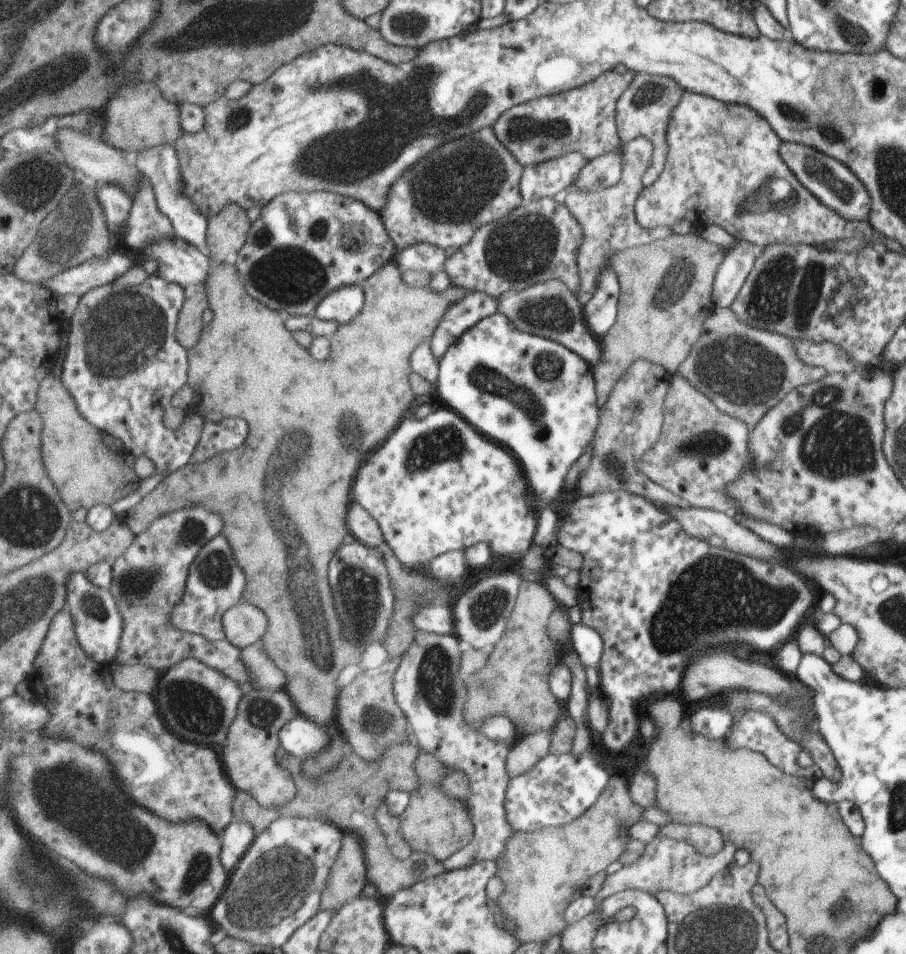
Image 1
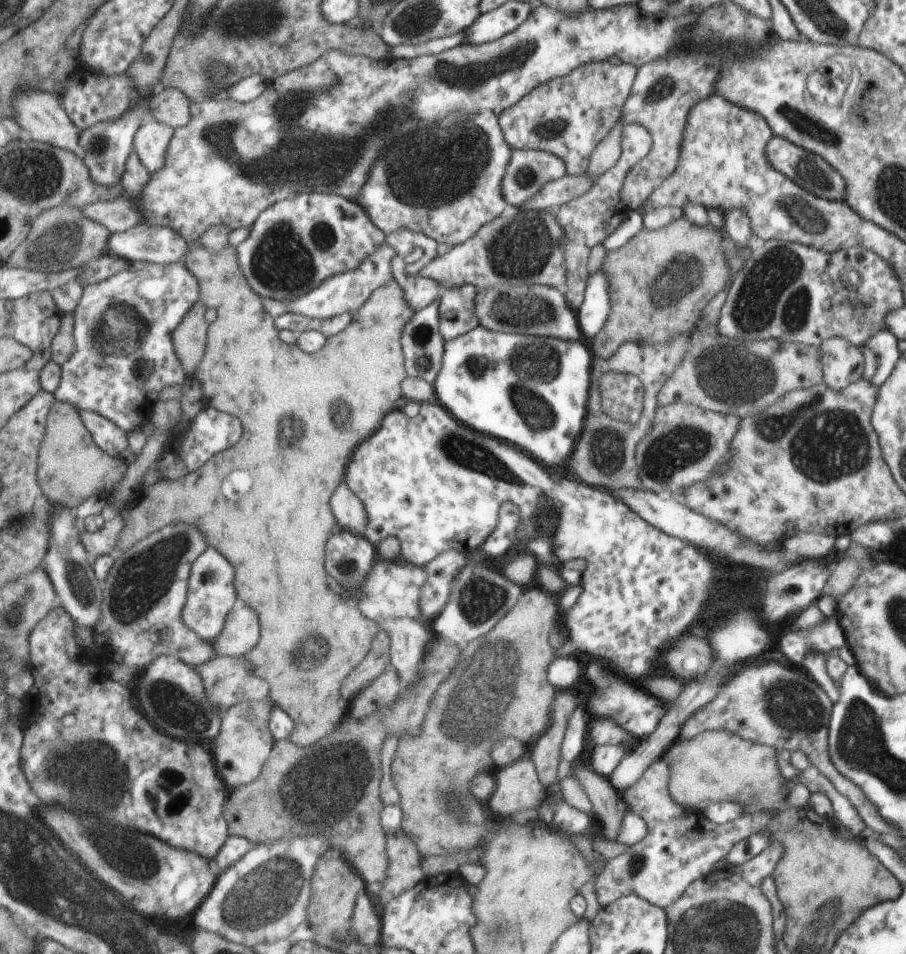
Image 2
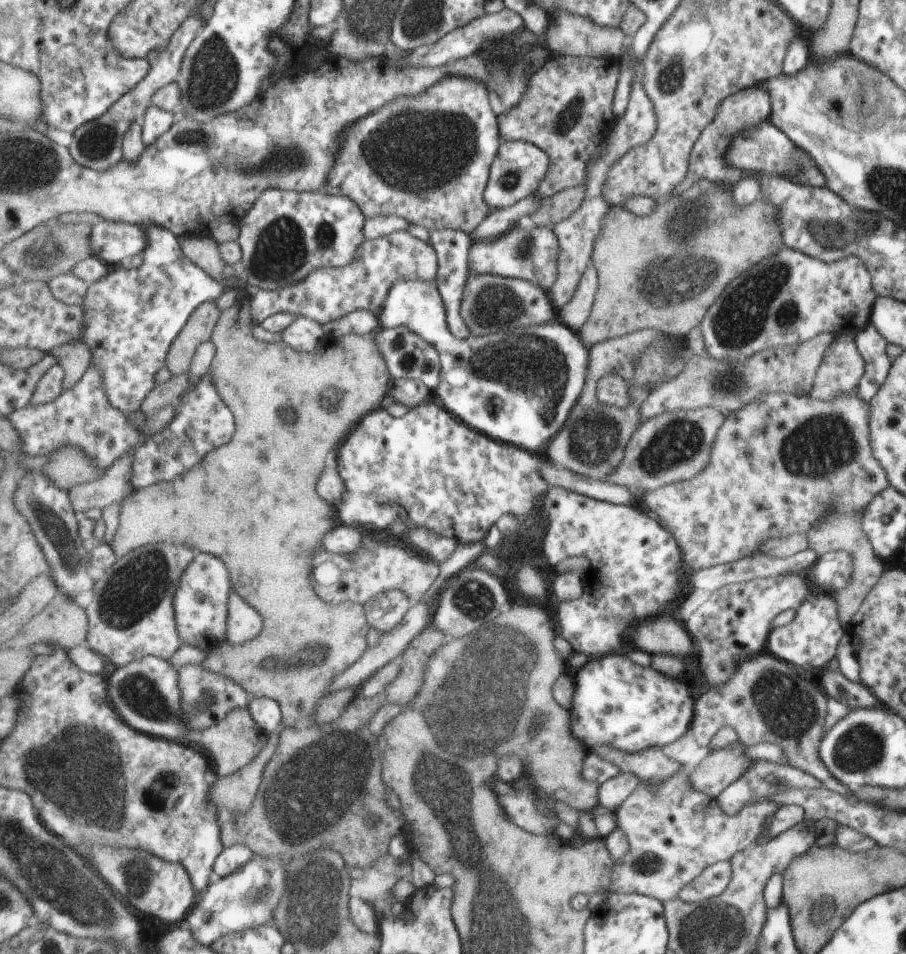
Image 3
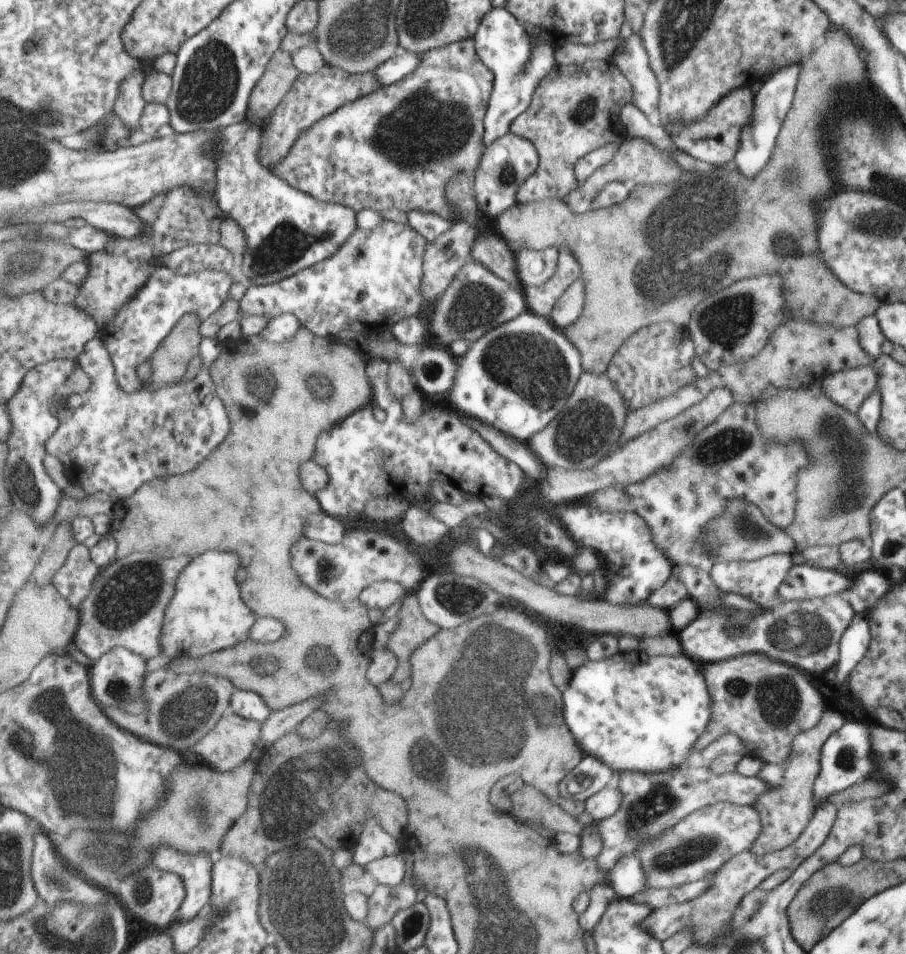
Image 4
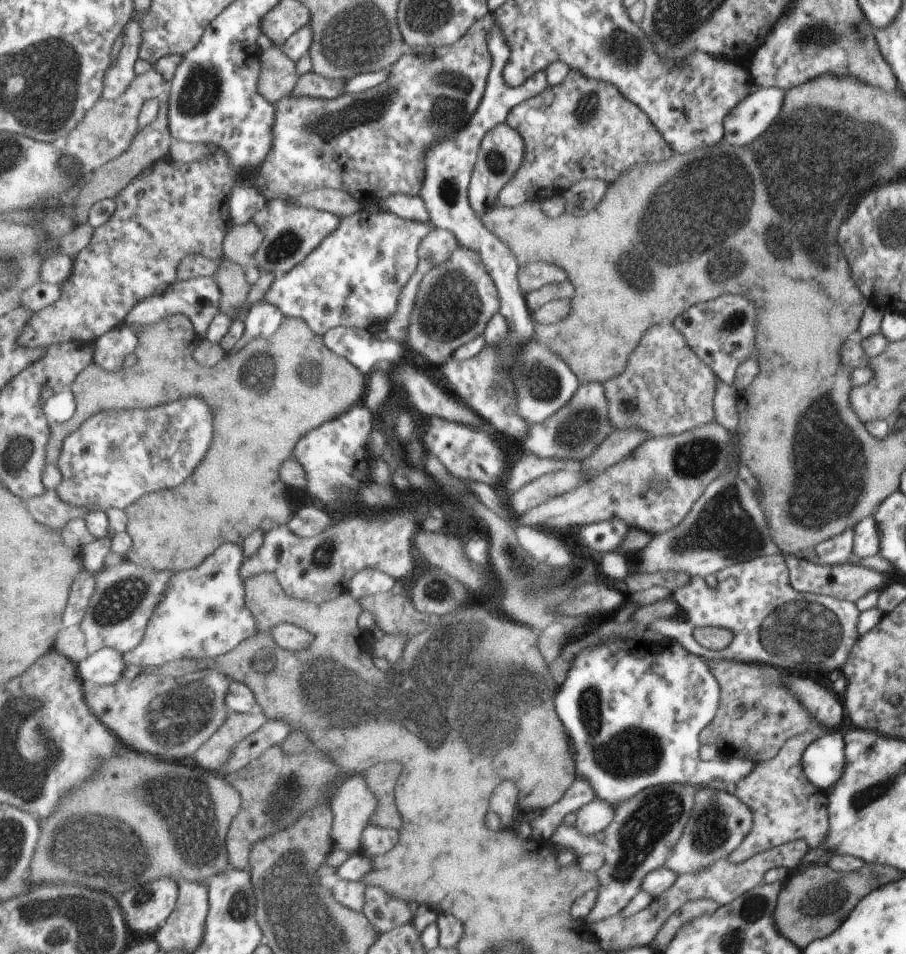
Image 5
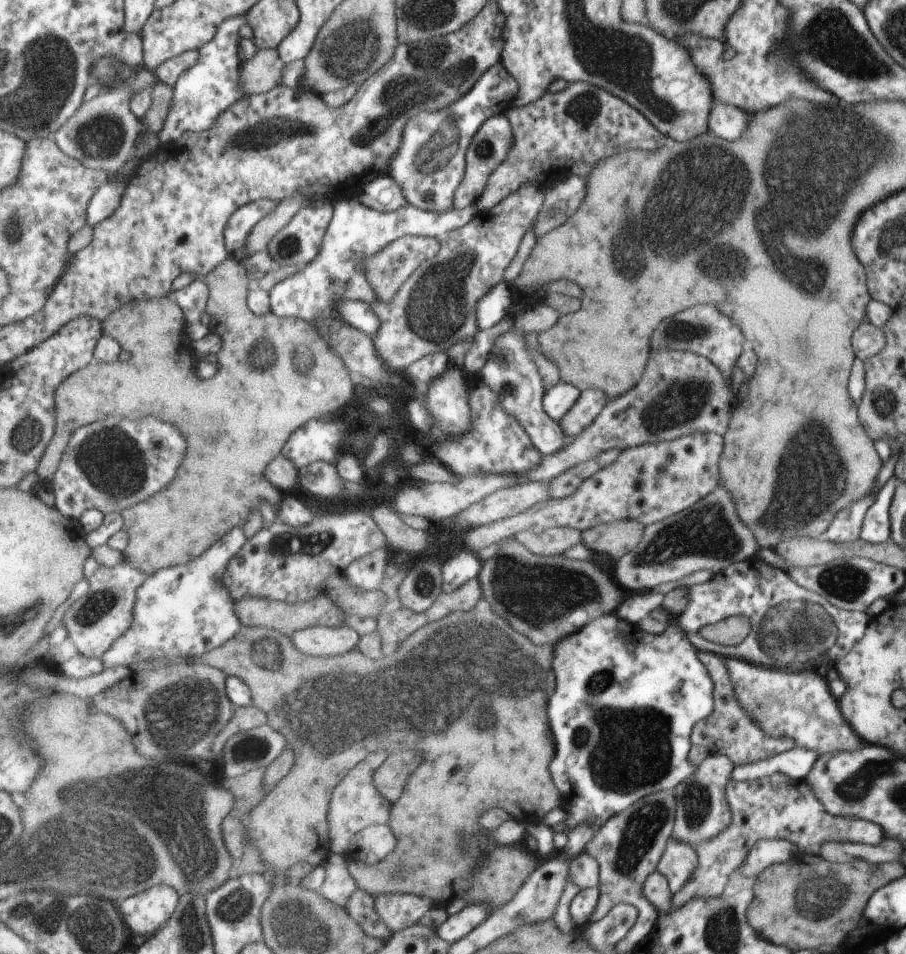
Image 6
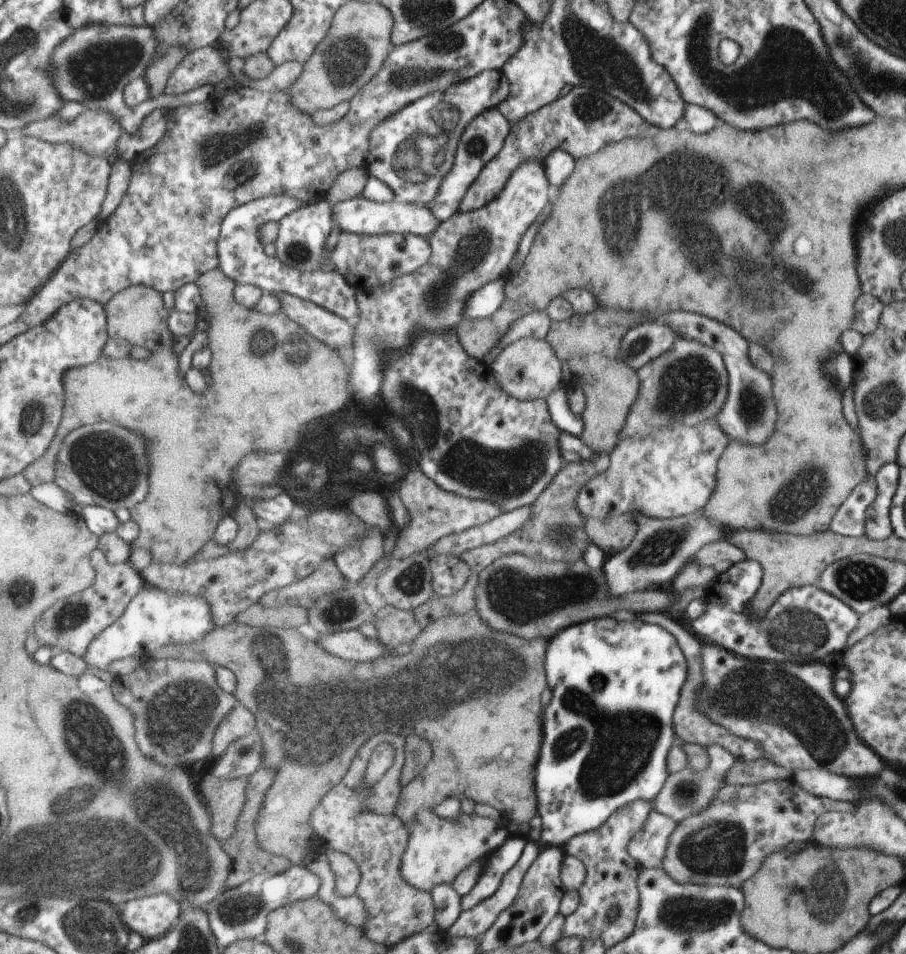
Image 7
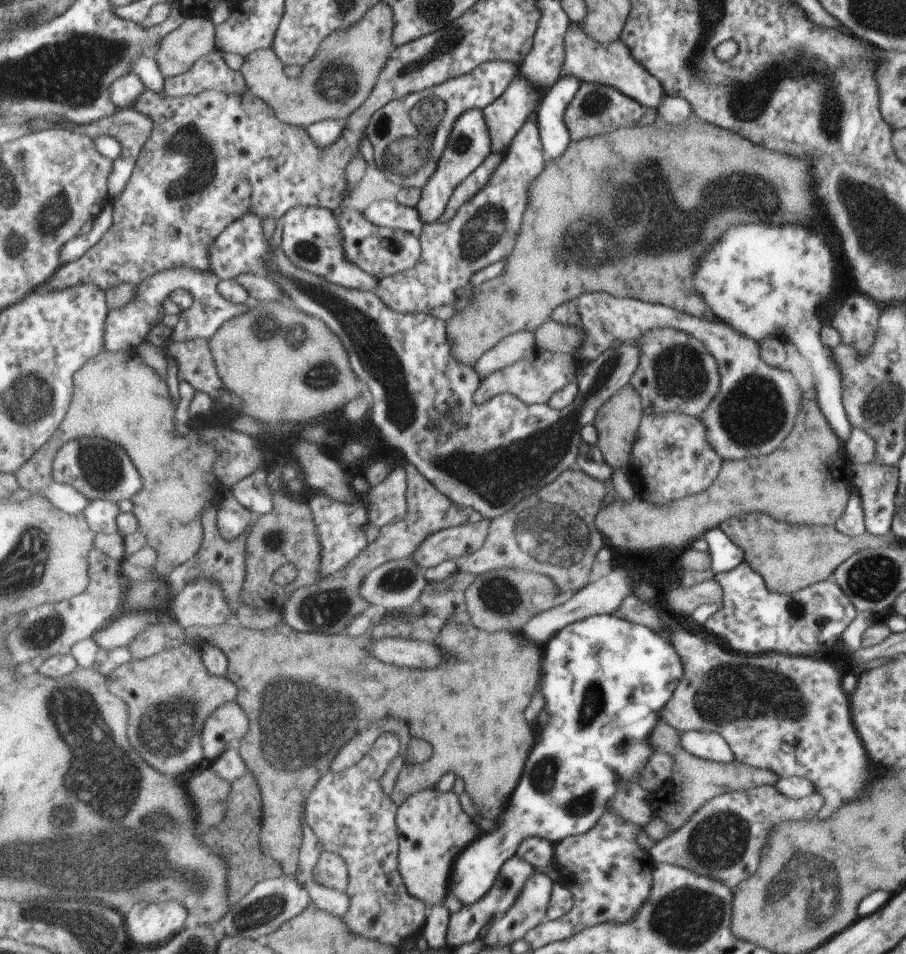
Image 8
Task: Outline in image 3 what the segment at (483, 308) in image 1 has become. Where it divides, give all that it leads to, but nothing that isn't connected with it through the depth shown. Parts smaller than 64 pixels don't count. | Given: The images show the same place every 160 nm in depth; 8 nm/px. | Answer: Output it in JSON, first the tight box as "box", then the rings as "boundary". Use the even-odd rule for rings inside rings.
{"box":[429,228,473,339],"boundary":[[[450,228],[433,229],[429,233],[429,242],[438,252],[439,268],[438,268],[438,289],[443,297],[448,318],[448,327],[452,333],[460,339],[466,339],[472,335],[470,328],[467,326],[465,319],[461,314],[462,298],[466,291],[467,281],[470,275],[469,255],[472,247],[473,239],[463,232],[463,230],[455,230]]]}

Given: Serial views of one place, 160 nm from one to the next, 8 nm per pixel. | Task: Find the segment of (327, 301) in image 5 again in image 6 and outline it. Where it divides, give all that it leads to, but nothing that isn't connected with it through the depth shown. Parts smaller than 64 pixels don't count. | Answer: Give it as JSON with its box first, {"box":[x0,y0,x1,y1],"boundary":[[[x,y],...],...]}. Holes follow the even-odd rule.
{"box":[270,198,478,324],"boundary":[[[358,198],[341,199],[335,203],[334,217],[316,256],[305,268],[282,280],[270,290],[271,311],[283,317],[295,317],[316,324],[323,319],[345,321],[336,306],[343,300],[363,301],[374,304],[379,300],[363,270],[363,261],[383,250],[388,244],[405,235],[423,235],[442,240],[448,233],[469,224],[478,208],[473,205],[464,209],[445,212],[424,211],[411,203],[393,212],[383,212],[365,206]]]}

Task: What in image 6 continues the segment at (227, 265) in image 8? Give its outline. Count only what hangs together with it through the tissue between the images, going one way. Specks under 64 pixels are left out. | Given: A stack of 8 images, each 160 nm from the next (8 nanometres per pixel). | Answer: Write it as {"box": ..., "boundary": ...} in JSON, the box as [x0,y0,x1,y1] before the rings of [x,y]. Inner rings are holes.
{"box":[225,200,380,340],"boundary":[[[261,200],[246,204],[233,213],[225,231],[226,247],[230,258],[238,260],[241,264],[245,262],[249,257],[248,238],[254,226],[270,212],[273,212],[281,203],[283,202]],[[343,299],[336,306],[336,310],[345,321],[351,323],[361,332],[367,333],[374,340],[374,336],[380,327],[380,320],[377,314],[374,313],[374,308],[371,304]]]}

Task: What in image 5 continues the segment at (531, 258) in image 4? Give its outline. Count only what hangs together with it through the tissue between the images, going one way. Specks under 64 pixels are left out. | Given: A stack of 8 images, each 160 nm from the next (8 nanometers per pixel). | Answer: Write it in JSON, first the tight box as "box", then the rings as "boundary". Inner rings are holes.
{"box":[520,260,568,296],"boundary":[[[545,260],[524,263],[520,266],[520,286],[524,296],[529,292],[547,288],[551,284],[563,284],[568,280],[568,273],[557,264],[549,264]]]}

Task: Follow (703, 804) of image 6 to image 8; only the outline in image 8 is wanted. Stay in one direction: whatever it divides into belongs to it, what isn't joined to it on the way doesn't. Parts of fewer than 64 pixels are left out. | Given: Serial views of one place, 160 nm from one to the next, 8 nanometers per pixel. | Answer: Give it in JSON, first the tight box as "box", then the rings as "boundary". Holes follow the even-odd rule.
{"box":[679,731,735,763],"boundary":[[[683,731],[679,744],[686,753],[716,763],[731,763],[735,758],[724,737],[713,731]]]}

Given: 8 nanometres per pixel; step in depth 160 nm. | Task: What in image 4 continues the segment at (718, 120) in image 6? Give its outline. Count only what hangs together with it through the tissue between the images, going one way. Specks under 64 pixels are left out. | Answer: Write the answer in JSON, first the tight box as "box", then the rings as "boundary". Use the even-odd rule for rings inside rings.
{"box":[732,63,800,178],"boundary":[[[791,63],[764,79],[763,86],[752,98],[753,112],[751,112],[751,120],[749,120],[749,124],[745,124],[741,128],[739,144],[737,150],[735,150],[735,158],[732,160],[732,165],[735,166],[737,172],[743,178],[757,178],[759,170],[769,162],[777,130],[779,130],[781,120],[785,118],[792,104],[793,92],[800,72],[799,66],[799,63]]]}

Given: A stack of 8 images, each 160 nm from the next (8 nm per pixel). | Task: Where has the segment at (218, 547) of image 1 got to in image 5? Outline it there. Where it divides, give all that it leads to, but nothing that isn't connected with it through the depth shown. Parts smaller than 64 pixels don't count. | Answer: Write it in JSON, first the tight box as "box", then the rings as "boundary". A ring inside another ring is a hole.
{"box":[124,544,257,668],"boundary":[[[223,544],[213,556],[209,556],[203,564],[196,568],[183,569],[177,572],[167,584],[167,592],[157,604],[153,618],[149,620],[149,628],[145,638],[135,650],[124,654],[125,662],[146,668],[161,667],[173,660],[186,659],[217,659],[227,652],[235,650],[243,640],[257,634],[257,622],[246,604],[246,586],[241,576],[241,566],[245,562],[243,548],[239,544]]]}

